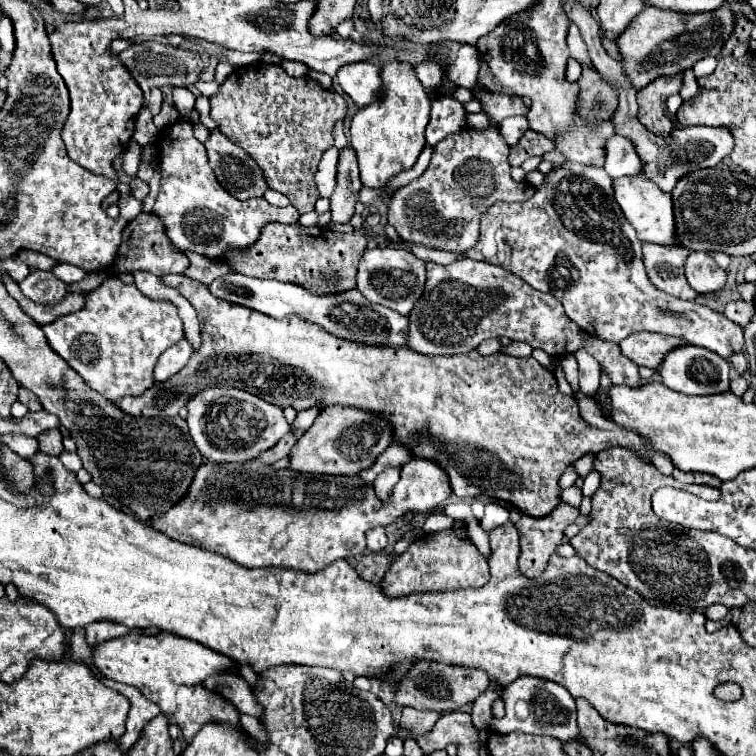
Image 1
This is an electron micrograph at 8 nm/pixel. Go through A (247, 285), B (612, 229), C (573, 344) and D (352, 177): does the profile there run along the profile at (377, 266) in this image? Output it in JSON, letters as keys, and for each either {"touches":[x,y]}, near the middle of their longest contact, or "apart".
{"A":{"touches":[379,304]},"B":{"touches":[411,253]},"C":{"touches":[422,291]},"D":"apart"}

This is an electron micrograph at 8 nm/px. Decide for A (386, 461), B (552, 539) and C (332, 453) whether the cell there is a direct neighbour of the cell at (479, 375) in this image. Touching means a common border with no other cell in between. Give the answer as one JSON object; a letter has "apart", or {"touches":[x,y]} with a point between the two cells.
{"A":{"touches":[408,445]},"B":{"touches":[541,516]},"C":{"touches":[366,410]}}

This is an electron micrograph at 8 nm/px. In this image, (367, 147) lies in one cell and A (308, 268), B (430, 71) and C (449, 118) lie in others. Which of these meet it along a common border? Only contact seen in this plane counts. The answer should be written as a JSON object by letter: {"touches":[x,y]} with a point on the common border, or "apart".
{"A":"apart","B":{"touches":[418,78]},"C":{"touches":[428,122]}}

